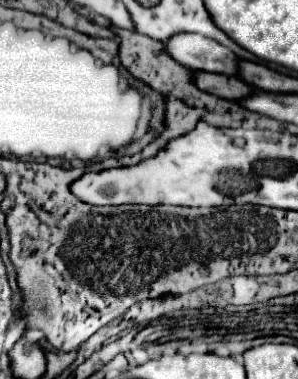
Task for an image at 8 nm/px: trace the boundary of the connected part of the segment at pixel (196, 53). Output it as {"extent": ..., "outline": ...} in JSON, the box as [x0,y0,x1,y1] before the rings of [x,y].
{"extent":[165,34,237,76],"outline":[[[175,34],[165,42],[165,52],[191,70],[205,70],[235,76],[237,56],[219,42],[199,34]]]}

